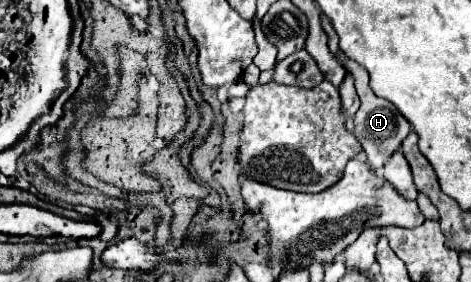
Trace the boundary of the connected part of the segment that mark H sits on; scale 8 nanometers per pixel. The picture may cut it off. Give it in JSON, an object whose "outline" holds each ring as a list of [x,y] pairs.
{"outline":[[[340,52],[336,54],[336,60],[352,74],[354,86],[356,86],[356,92],[358,92],[358,98],[360,98],[360,108],[354,114],[354,136],[356,136],[356,140],[360,140],[360,146],[366,154],[366,160],[368,160],[370,168],[374,172],[380,172],[384,162],[392,156],[392,152],[396,152],[400,148],[402,140],[408,136],[410,124],[388,100],[374,96],[374,92],[368,86],[368,72],[364,72],[364,68],[360,64],[352,62],[350,58],[344,58]]]}

